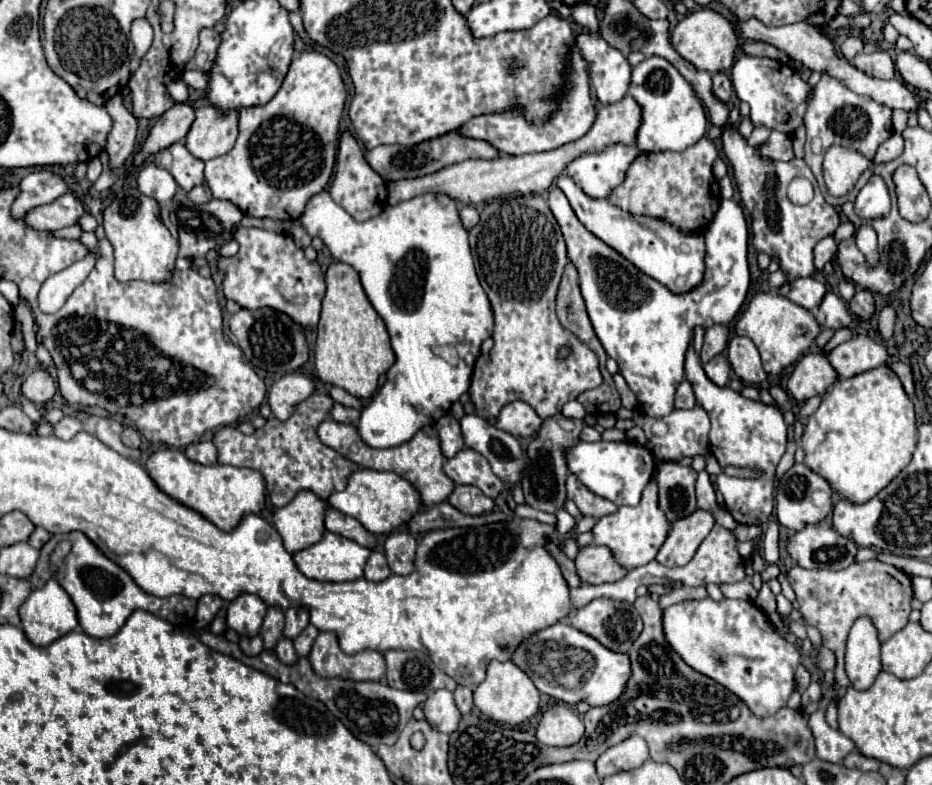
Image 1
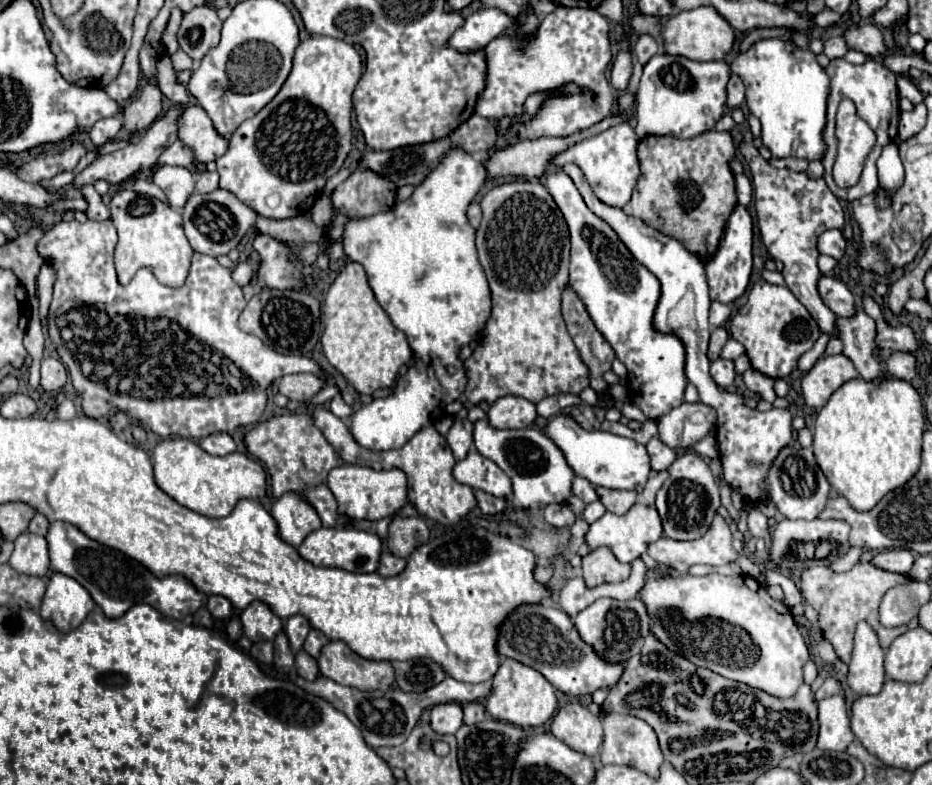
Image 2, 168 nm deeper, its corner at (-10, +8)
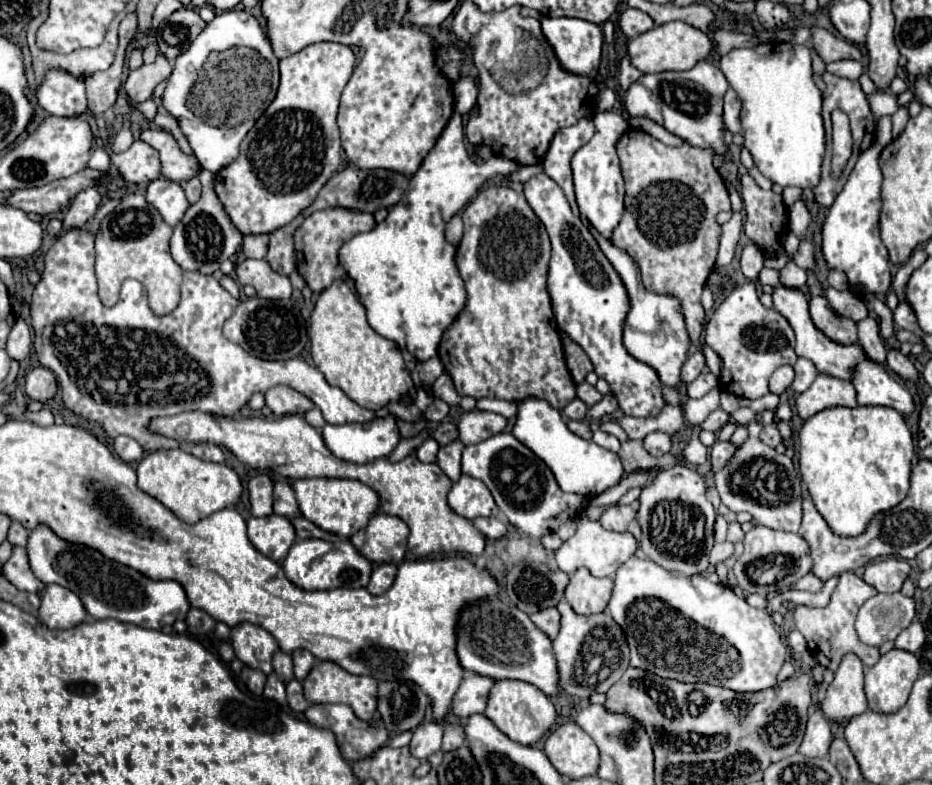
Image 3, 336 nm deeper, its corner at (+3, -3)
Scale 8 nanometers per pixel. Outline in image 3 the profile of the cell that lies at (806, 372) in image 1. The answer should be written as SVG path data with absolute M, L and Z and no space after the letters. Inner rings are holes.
M817 374L815 382L795 398L797 414L801 420L831 408L831 406L857 406L855 388L849 380L841 380L829 374Z

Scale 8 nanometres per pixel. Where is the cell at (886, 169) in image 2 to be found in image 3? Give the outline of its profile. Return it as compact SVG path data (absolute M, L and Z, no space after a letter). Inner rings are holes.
M875 142L873 148L865 150L859 156L843 192L837 196L837 200L829 208L829 214L823 224L823 246L821 246L829 268L843 270L849 282L857 282L867 292L873 292L873 294L885 294L891 284L889 256L887 256L887 248L881 241L880 230L877 228L879 212L881 212L879 192L881 192L881 180L883 180L883 174L879 168L881 150L883 146Z

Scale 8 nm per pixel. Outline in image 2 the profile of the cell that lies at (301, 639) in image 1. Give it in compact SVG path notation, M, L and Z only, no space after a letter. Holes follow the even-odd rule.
M310 629L308 637L306 637L306 643L304 643L304 651L306 651L306 653L310 653L310 657L318 659L320 649L322 649L326 643L328 643L328 639L326 639L326 637L324 637L320 631Z

